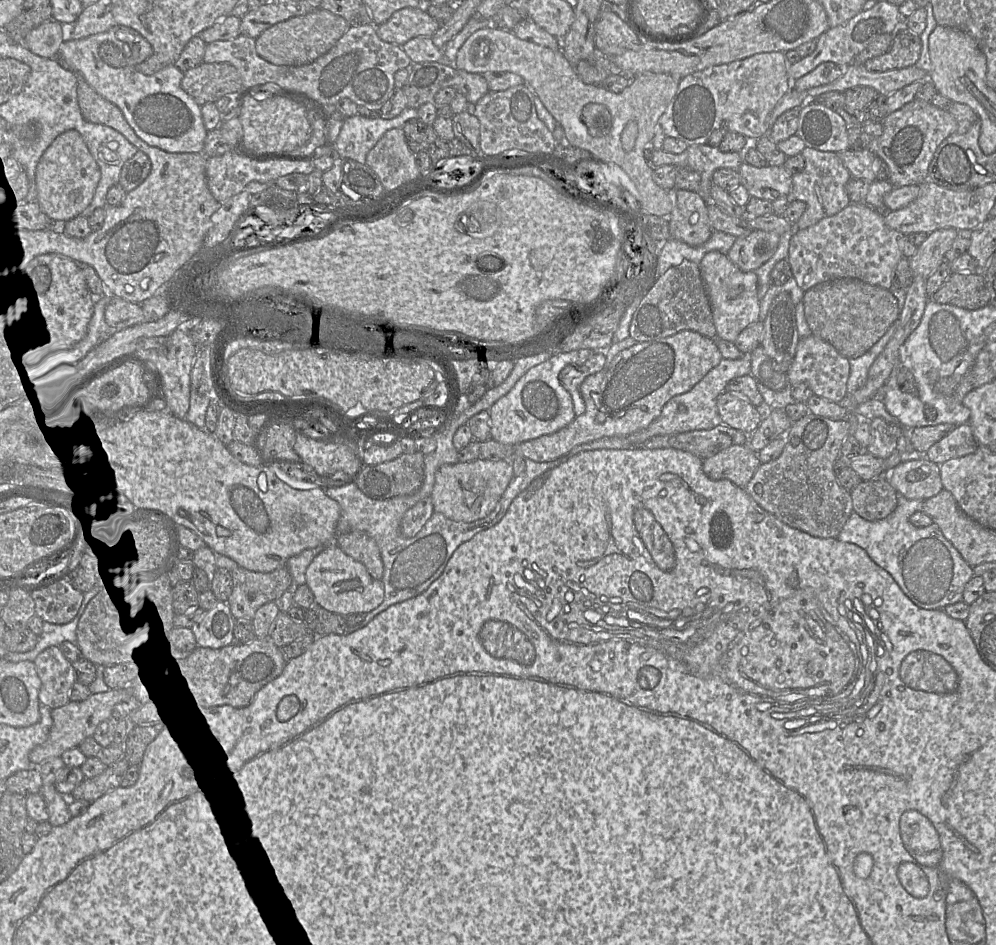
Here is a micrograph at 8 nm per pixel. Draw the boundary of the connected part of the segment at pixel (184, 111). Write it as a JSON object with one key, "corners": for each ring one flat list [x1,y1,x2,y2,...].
{"corners":[[114,27,90,37,65,40,58,51,66,67,83,78,98,94,115,104,135,134,148,145,170,153,202,153,208,131,204,126,201,106,181,86,184,73,175,64,152,75,145,75,136,69,136,65,152,54,151,44,129,27]]}

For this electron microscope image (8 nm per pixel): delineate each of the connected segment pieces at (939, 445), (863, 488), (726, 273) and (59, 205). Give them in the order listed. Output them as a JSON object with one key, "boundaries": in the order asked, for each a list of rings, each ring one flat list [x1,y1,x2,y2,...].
{"boundaries":[[[968,423,956,426,949,434,933,444,924,454,929,461,942,464,953,458,974,453,980,446]],[[884,476,861,481,850,494,853,511,868,521,888,517,894,512,898,503,898,492]],[[717,251,707,253,700,262,701,276,709,297,717,338,734,343,748,326,759,321,760,300,757,295,757,275,743,272]],[[65,131,53,140,33,171,30,202,46,223,63,225,90,205,100,177,99,167,80,133]]]}

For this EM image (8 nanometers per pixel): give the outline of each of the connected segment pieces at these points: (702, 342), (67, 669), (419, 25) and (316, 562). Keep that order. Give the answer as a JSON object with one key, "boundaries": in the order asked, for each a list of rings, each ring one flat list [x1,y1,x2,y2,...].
{"boundaries":[[[683,330,681,332,678,332,677,334,675,335,672,335,672,336,669,336,669,337,665,337,665,338,661,338,661,339,656,339,656,340,651,340,651,341,647,341,647,342,638,342,636,343,635,345,627,348,627,349,624,349,622,351,620,351,615,357,614,359,612,360,612,362,610,364,605,364,604,368,593,374,593,375,590,375,588,376,580,385,580,393,581,393,581,396,585,402,585,405,586,405,586,411,584,414,580,415,580,416,576,416,576,418,569,424,567,425,566,427,560,429,559,431,557,432,554,432,552,434,548,434,548,435,543,435,543,436,540,436,538,438,535,438,535,439,532,439,532,440,528,440,528,441,524,441,524,442,521,442,519,444,505,444,505,445,514,445,514,457,524,457,524,458,528,458,530,460,533,460,535,462,551,462,551,461,554,461,564,455,566,455,572,448,580,445,580,444,584,444,584,443,588,443,588,442,591,442,591,441,594,441,594,440,597,440,597,439,600,439,600,438,603,438,603,437,612,437,612,436,628,436,630,434,633,434,637,431,640,431,642,429,645,429,647,428,654,420,656,420,660,414,661,414,661,411,664,407,664,405,674,396,677,396,677,395,680,395,680,394,683,394,683,393,686,393,688,391,690,391,712,368,716,367,720,361,722,360,722,355,716,345,716,342,715,342,715,339,711,339,711,338,708,338,708,337,705,337,697,332,694,332,694,331,690,331,690,330]],[[58,646,43,650,33,661,37,675,41,681,38,699,51,710,62,707,70,702,70,691,76,682,76,673,72,663,62,654]],[[423,5,399,9,398,11,394,12,385,23,375,26,377,26,377,35,381,40,391,44,399,45,401,47,407,41,415,37,432,37,441,24,429,15]],[[330,544,315,556,306,570,306,584,315,596,315,603,340,615,368,613,384,599,384,586,374,579,365,565,344,553,338,545]]]}

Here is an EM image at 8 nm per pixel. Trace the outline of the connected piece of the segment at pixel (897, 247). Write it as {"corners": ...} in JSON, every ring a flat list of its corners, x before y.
{"corners":[[850,203,839,213,796,231,790,240,787,260,798,286,805,292,827,281,853,278,890,289,907,236,888,228,883,213,865,203]]}

